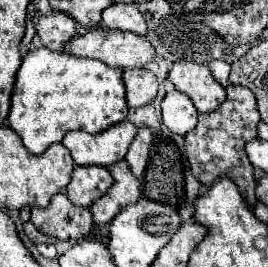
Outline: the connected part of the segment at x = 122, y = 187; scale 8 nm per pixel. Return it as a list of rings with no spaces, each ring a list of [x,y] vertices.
[[[124,160],[108,166],[108,170],[110,170],[112,176],[114,176],[114,184],[112,184],[112,188],[110,188],[102,198],[98,198],[98,200],[92,204],[92,208],[90,208],[96,226],[108,224],[124,206],[134,204],[134,202],[140,198],[140,194],[142,194],[142,190],[140,190],[140,180],[132,176],[132,172],[128,170],[128,166],[126,166]]]

